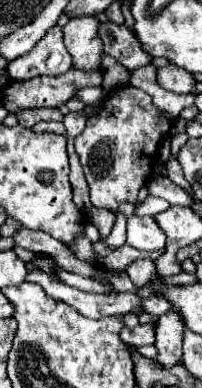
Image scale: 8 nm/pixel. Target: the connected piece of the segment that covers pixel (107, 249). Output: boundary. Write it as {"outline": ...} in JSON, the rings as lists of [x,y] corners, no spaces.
{"outline":[[[104,239],[92,243],[92,247],[96,251],[96,257],[94,257],[92,265],[102,275],[102,277],[92,277],[92,279],[98,281],[98,283],[104,283],[104,285],[110,285],[108,275],[126,271],[126,267],[132,265],[134,261],[138,261],[138,259],[152,259],[154,261],[165,251],[165,249],[161,249],[159,251],[152,251],[152,253],[146,253],[146,251],[132,249],[128,243],[118,247],[118,249],[112,249]]]}

